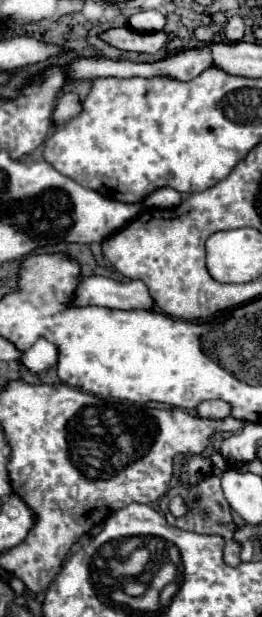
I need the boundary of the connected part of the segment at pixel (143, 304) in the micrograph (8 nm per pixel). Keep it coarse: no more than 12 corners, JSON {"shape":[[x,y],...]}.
{"shape":[[82,277],[76,305],[150,311],[142,281]]}

